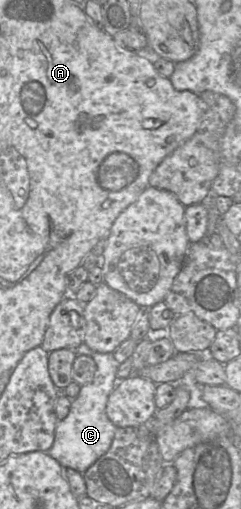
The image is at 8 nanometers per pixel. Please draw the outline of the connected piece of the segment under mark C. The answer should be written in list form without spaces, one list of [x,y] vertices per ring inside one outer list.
[[[84,342],[74,351],[77,356],[91,356],[97,366],[96,372],[93,381],[82,386],[78,396],[72,400],[68,415],[63,420],[58,421],[54,443],[48,453],[62,467],[71,468],[83,474],[108,451],[116,433],[117,427],[106,414],[106,404],[110,393],[118,382],[119,362],[113,353],[93,351]]]

